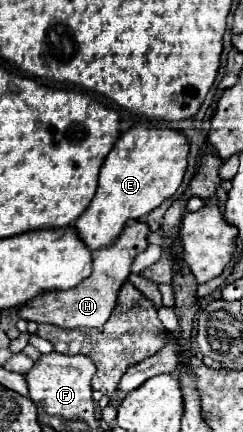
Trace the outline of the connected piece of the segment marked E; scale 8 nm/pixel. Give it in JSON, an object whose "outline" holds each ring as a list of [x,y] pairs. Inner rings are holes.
{"outline":[[[138,124],[126,130],[116,140],[102,164],[98,190],[92,204],[76,220],[76,232],[80,240],[90,250],[114,244],[128,220],[140,220],[178,190],[186,172],[186,158],[188,142],[178,130],[154,124]]]}

